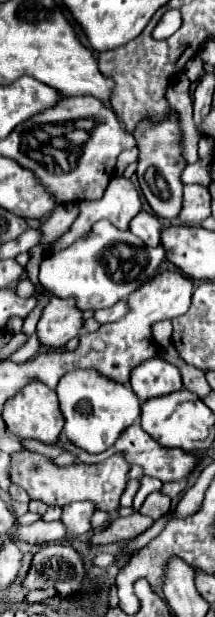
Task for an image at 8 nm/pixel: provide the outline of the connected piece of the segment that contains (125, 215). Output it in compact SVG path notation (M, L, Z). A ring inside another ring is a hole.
M113 176L113 180L109 182L105 196L101 200L81 202L79 208L81 208L81 212L79 212L75 224L71 226L71 230L65 236L61 236L55 242L53 252L71 246L71 242L85 236L87 230L91 230L91 226L103 218L109 220L119 230L127 230L129 222L141 212L141 200L139 200L139 192L131 184L131 180L127 180L123 176Z

